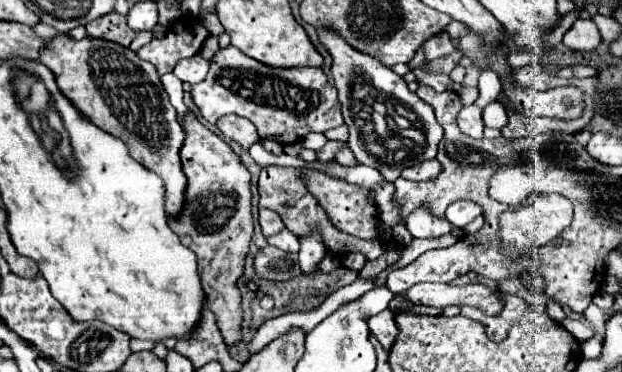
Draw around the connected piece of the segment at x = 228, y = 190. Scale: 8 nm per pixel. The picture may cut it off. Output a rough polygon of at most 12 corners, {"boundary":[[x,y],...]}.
{"boundary":[[193,112],[185,204],[169,226],[197,254],[225,342],[253,236],[251,172]]}

